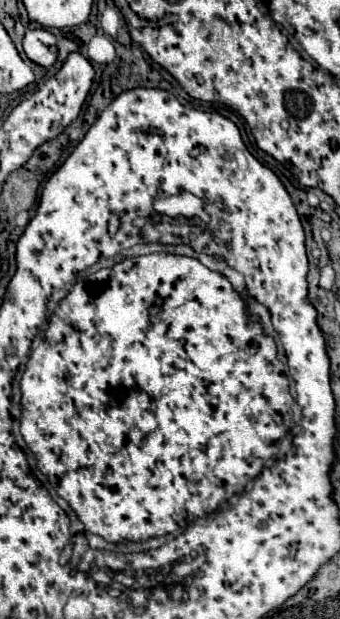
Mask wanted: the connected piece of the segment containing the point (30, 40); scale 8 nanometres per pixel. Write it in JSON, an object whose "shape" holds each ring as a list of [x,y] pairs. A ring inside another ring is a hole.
{"shape":[[[42,27],[28,29],[24,35],[24,53],[28,55],[30,61],[42,67],[50,67],[58,57],[56,37]]]}

